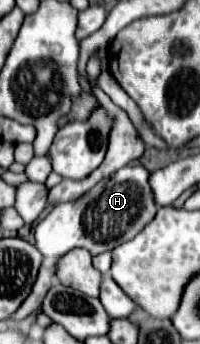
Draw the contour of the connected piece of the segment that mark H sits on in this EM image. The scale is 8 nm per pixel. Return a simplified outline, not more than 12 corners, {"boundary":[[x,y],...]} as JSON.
{"boundary":[[142,165],[56,205],[34,247],[60,259],[132,239],[156,215]]}

